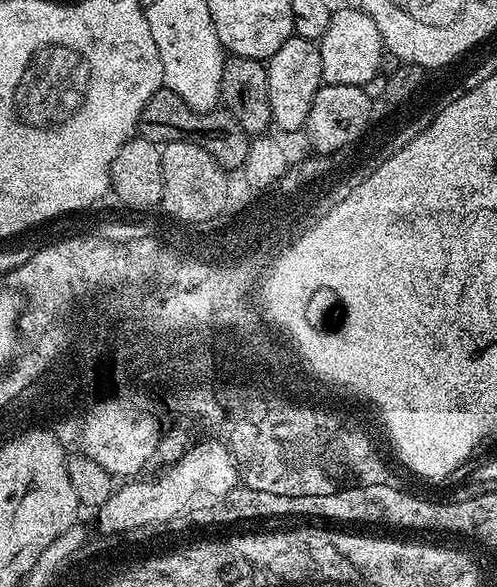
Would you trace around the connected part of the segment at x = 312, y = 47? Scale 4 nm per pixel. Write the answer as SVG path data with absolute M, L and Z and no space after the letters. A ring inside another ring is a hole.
M299 36L289 37L275 51L275 55L267 62L267 95L271 99L271 115L276 128L286 129L293 133L304 130L305 120L311 111L311 99L315 99L315 91L322 87L321 72L323 60L320 58L321 46L316 41L308 41Z

